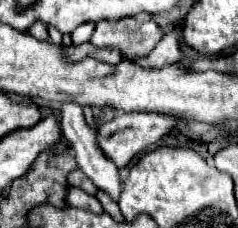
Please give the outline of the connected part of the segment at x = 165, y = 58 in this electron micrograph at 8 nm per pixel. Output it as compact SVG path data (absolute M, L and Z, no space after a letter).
M164 35L162 41L154 47L154 51L144 57L144 59L138 59L142 63L142 67L164 67L164 65L172 65L172 63L178 63L182 59L182 51L178 47L178 39L176 35Z

